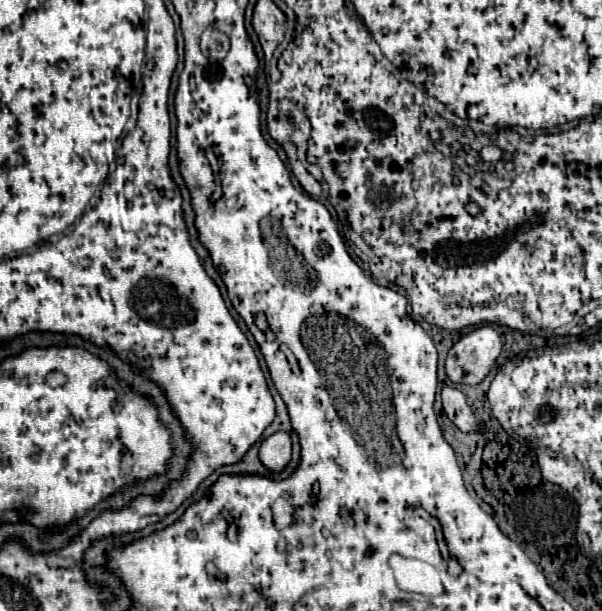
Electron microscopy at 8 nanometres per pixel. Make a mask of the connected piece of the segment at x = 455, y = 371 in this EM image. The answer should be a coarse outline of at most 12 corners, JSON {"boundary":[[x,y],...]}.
{"boundary":[[491,325],[463,335],[447,353],[453,383],[477,385],[503,341]]}

